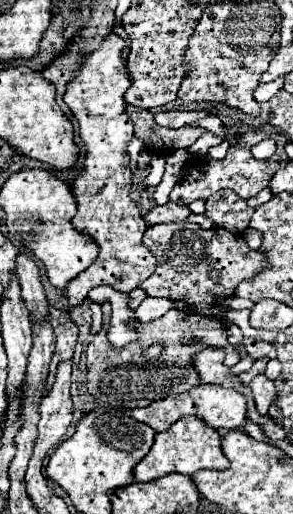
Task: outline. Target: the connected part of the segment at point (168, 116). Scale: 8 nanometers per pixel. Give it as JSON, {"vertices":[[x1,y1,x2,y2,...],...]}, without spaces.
{"vertices":[[168,110,168,112,156,112,154,114,154,120,156,124,160,126,168,126,168,128,182,128,186,124,190,124,192,120,198,120,198,118,204,118,208,116,206,110,200,110,200,112,182,112,182,110]]}

